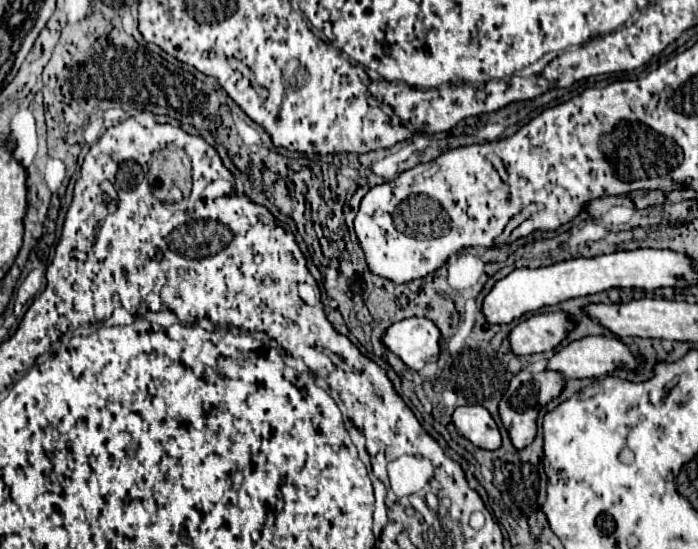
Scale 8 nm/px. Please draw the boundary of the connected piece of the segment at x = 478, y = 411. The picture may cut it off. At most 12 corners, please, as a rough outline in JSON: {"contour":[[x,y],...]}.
{"contour":[[481,405],[457,407],[453,423],[481,449],[503,443]]}

